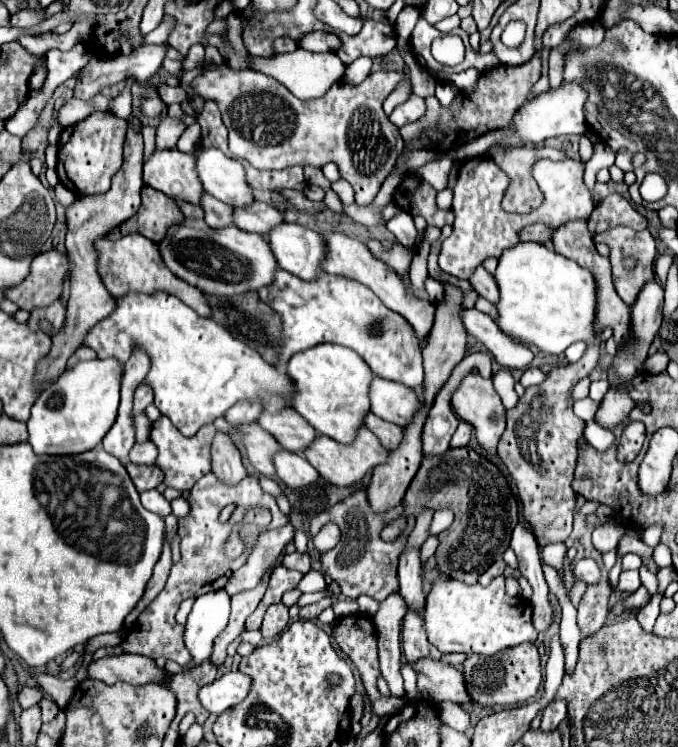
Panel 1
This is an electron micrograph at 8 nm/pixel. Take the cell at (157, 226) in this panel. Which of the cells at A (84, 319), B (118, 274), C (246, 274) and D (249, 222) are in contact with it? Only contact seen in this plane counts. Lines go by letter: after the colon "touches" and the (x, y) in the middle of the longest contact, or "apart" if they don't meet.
A: touches (130, 216)
B: touches (133, 232)
C: touches (167, 229)
D: apart

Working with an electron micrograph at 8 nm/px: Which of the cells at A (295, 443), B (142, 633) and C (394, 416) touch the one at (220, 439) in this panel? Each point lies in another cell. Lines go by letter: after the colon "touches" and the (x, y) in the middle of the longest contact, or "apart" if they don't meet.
A: apart
B: touches (226, 482)
C: apart

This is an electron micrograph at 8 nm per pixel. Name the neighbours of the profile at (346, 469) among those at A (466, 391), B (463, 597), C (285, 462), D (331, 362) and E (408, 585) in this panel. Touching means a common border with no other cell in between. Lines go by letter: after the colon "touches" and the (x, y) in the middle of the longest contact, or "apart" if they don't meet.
A: apart
B: apart
C: touches (309, 463)
D: touches (338, 440)
E: apart

